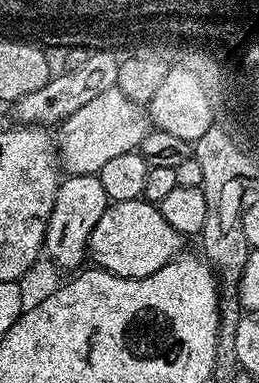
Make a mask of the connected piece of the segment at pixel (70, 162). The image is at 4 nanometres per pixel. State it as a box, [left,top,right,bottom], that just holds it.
[56,87,148,176]

